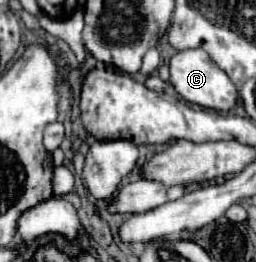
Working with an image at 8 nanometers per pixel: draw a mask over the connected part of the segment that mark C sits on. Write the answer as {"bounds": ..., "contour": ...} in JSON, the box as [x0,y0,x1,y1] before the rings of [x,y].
{"bounds":[169,48,237,112],"contour":[[[193,48],[193,50],[183,50],[177,52],[171,58],[171,78],[169,82],[175,86],[175,90],[193,104],[199,104],[203,108],[211,108],[217,112],[229,112],[231,108],[235,108],[235,98],[237,98],[237,90],[235,84],[229,80],[229,76],[209,58],[209,54],[201,48]]]}

